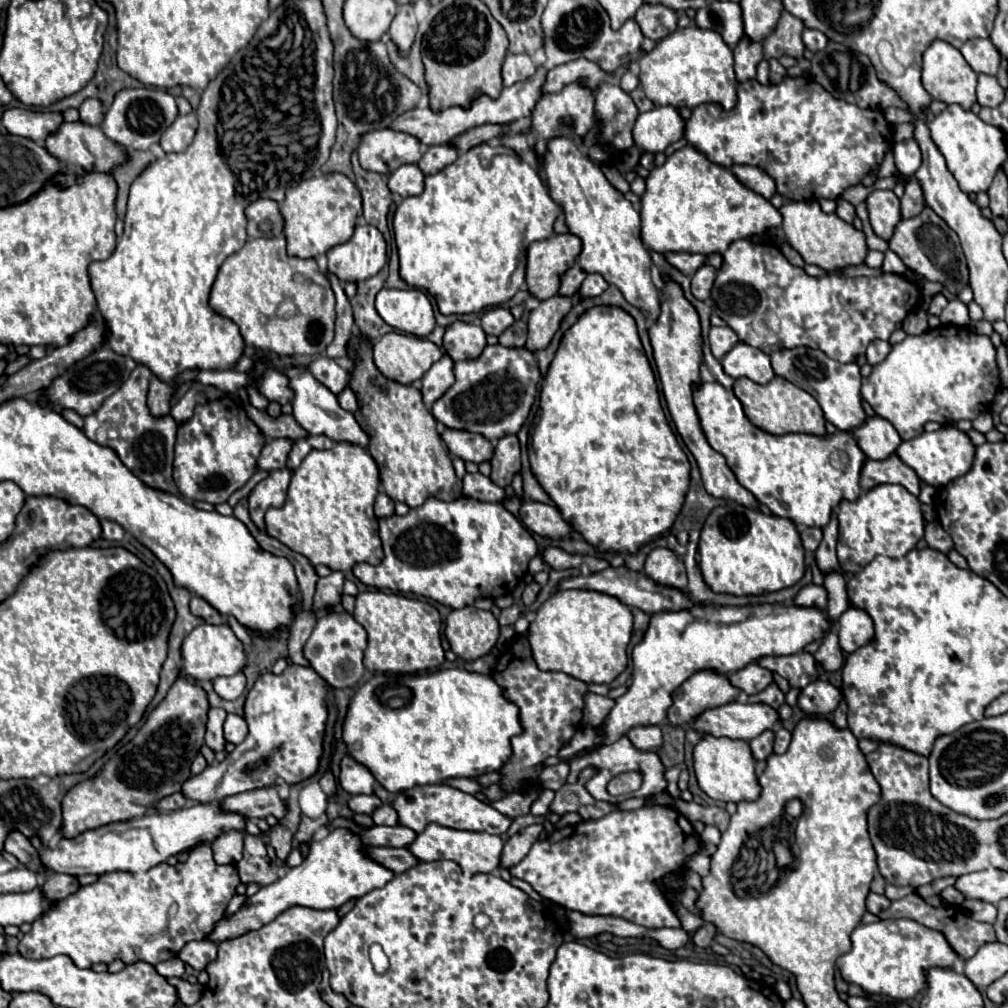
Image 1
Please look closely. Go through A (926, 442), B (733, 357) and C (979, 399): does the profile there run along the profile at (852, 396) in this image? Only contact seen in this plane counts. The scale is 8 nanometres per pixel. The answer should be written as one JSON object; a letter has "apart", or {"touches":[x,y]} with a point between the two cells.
{"A":"apart","B":{"touches":[771,365]},"C":{"touches":[860,389]}}

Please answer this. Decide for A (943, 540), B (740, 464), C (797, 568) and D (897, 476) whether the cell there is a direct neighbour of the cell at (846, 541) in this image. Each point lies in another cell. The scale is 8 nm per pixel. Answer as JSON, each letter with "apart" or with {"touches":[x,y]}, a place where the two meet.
{"A":{"touches":[924,531]},"B":{"touches":[847,500]},"C":"apart","D":{"touches":[891,483]}}

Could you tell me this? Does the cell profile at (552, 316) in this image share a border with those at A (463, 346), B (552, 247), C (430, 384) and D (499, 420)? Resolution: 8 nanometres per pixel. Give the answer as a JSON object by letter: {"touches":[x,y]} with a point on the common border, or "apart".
{"A":"apart","B":{"touches":[548,298]},"C":"apart","D":{"touches":[529,350]}}

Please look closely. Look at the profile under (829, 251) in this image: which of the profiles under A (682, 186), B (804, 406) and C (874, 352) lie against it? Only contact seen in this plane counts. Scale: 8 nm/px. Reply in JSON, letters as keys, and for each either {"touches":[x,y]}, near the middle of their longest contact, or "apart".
{"A":{"touches":[781,217]},"B":"apart","C":"apart"}

